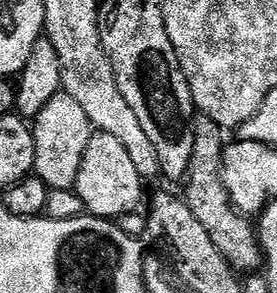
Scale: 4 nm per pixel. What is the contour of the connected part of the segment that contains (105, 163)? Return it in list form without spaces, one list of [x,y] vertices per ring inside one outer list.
[[[95,131],[83,154],[81,169],[77,173],[77,181],[73,188],[74,194],[79,194],[80,201],[87,206],[84,207],[86,214],[93,215],[100,221],[122,220],[122,215],[138,209],[139,202],[143,199],[143,187],[145,187],[145,181],[137,173],[137,165],[133,165],[133,160],[130,159],[129,152],[125,150],[125,145],[121,145],[117,137],[109,137],[109,133]]]

